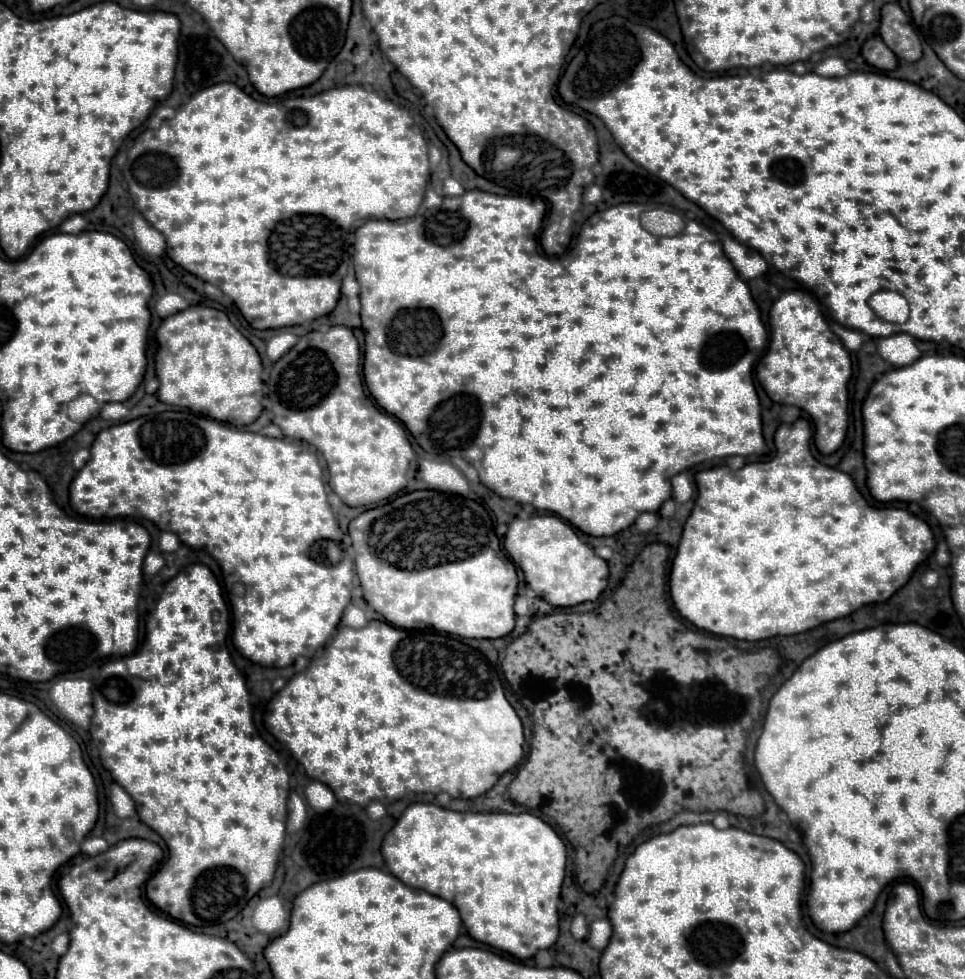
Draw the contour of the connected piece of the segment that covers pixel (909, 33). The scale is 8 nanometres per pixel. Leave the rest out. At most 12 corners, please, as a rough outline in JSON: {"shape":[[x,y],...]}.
{"shape":[[897,4],[881,8],[879,36],[899,60],[921,58],[921,42]]}

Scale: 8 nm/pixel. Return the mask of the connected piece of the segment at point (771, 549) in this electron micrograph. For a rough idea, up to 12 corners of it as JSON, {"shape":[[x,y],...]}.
{"shape":[[809,450],[701,470],[685,620],[749,640],[889,600],[933,550]]}

